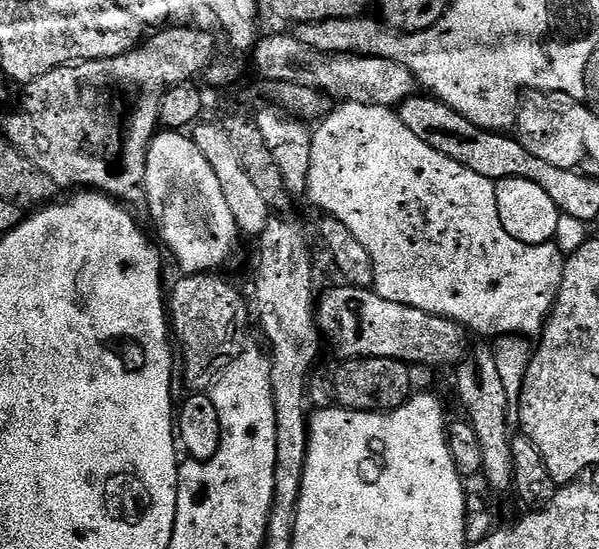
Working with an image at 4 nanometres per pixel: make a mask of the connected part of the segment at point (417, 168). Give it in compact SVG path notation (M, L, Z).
M339 102L313 128L310 148L312 149L312 157L308 169L306 195L323 211L321 213L323 216L340 221L348 229L348 233L352 233L352 237L356 237L356 241L360 241L360 245L364 245L364 249L368 249L368 257L374 266L373 290L388 301L415 307L433 315L444 315L447 319L462 324L473 334L475 331L478 335L502 335L495 343L492 343L496 370L500 372L500 382L504 384L504 393L508 393L508 401L512 405L517 404L532 354L532 343L526 339L521 339L518 335L541 336L542 329L550 317L550 312L554 309L554 303L558 299L558 287L562 283L562 268L564 266L563 260L561 258L558 260L558 243L553 241L538 246L530 246L512 238L502 224L500 209L497 208L495 180L480 177L480 173L472 173L472 169L464 169L464 165L452 161L452 157L444 157L444 153L436 153L436 149L424 145L424 141L417 139L404 126L404 121L400 121L397 110L389 107Z

